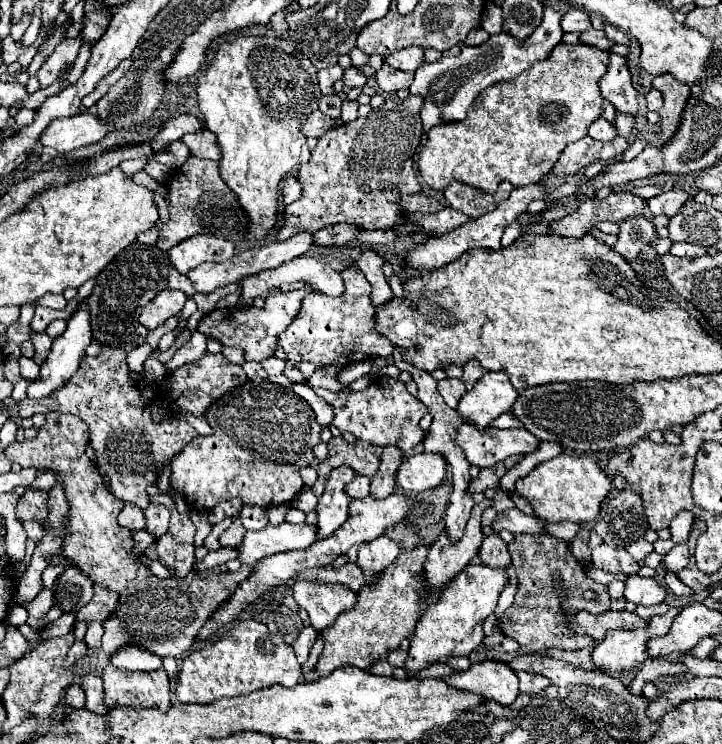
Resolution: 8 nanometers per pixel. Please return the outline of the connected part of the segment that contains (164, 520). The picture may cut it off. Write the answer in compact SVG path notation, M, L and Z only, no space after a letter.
M150 503L144 513L146 513L146 529L150 533L154 533L156 537L164 535L164 531L168 529L168 523L170 523L170 511L164 505Z

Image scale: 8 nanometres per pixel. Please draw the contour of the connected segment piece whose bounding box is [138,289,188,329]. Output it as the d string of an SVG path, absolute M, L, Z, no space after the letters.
M166 289L166 291L160 291L140 313L138 321L146 327L146 329L154 329L158 327L160 323L164 323L168 317L172 315L178 315L180 309L184 307L186 303L186 293L178 291L178 289Z

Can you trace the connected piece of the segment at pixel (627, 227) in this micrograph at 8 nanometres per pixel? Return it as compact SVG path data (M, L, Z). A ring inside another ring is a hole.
M638 215L636 219L626 219L620 223L618 241L614 245L614 251L618 251L626 261L636 261L638 251L644 251L644 247L656 247L656 231L650 219Z

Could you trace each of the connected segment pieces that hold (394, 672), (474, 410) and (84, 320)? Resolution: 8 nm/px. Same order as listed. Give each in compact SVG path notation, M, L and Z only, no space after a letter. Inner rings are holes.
M378 659L376 663L372 663L372 667L368 669L376 675L386 675L386 677L396 677L396 679L404 679L406 677L406 671L400 669L400 667L392 667L386 659Z
M488 371L476 385L460 399L456 411L464 421L474 423L484 431L496 417L508 413L516 403L516 389L504 371Z
M82 301L78 305L78 309L72 313L72 317L68 319L68 325L66 325L66 331L54 339L52 343L52 349L46 357L46 361L42 363L42 369L40 369L40 377L28 387L28 397L30 399L42 399L46 395L50 395L54 389L58 389L60 385L64 385L72 373L80 367L80 359L84 357L86 353L86 347L92 343L92 323L90 323L90 311L88 311L88 303Z

